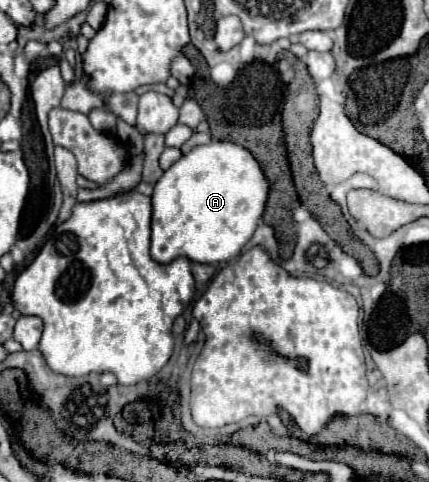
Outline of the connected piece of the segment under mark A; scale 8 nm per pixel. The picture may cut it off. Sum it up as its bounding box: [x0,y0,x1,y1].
[152,140,268,264]

